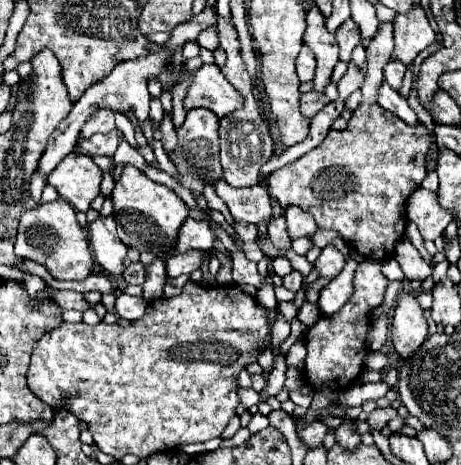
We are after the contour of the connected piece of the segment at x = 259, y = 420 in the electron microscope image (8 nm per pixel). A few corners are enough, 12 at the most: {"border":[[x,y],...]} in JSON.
{"border":[[260,411],[252,415],[250,433],[270,427],[270,421]]}

